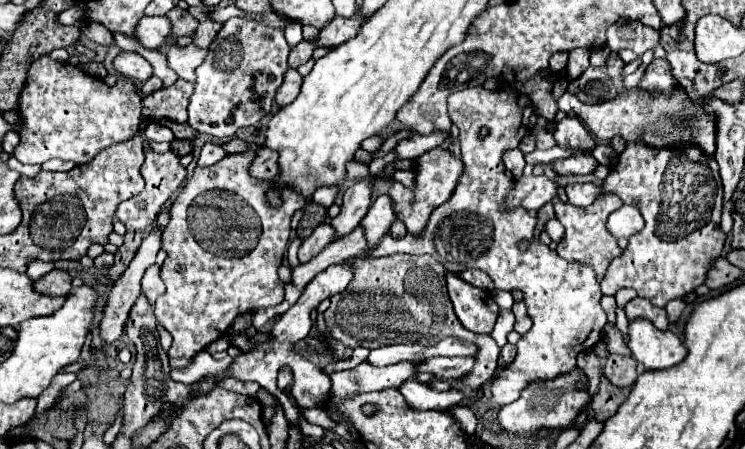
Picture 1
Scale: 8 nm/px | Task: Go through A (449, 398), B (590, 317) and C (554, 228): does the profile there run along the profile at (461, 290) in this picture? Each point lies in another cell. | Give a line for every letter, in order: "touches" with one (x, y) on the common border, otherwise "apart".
A: apart
B: touches (452, 272)
C: apart

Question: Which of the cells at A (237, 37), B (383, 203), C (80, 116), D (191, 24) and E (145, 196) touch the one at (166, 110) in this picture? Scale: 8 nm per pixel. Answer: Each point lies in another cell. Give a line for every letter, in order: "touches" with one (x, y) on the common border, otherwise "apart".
A: touches (189, 101)
B: apart
C: touches (141, 109)
D: apart
E: apart

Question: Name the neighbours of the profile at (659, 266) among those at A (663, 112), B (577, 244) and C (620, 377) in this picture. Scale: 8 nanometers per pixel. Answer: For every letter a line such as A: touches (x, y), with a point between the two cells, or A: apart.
A: touches (672, 145)
B: touches (595, 200)
C: apart

